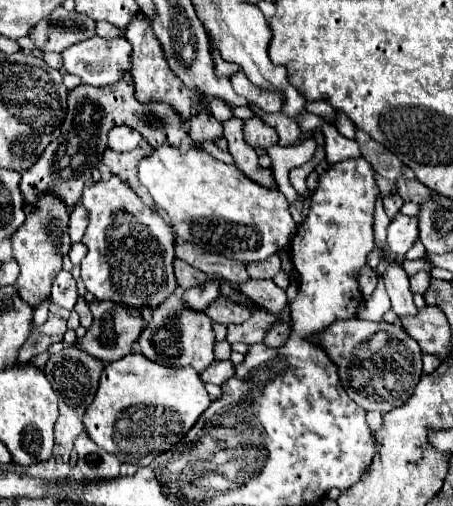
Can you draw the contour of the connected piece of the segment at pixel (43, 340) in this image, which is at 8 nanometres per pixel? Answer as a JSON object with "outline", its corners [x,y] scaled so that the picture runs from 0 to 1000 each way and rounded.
{"outline":[[[113,597],[108,605],[108,628],[95,644],[68,652],[68,664],[55,672],[55,680],[42,692],[42,719],[60,719],[73,704],[86,704],[104,696],[104,688],[121,676],[139,672],[139,660],[148,656],[148,628],[152,617],[126,601]]]}

